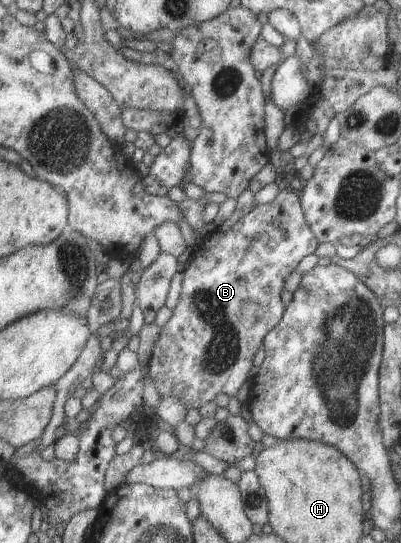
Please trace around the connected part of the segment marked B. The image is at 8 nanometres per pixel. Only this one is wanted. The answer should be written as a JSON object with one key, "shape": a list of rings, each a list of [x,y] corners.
{"shape":[[[289,188],[282,190],[273,203],[257,205],[255,209],[239,219],[226,233],[221,233],[221,231],[217,229],[207,241],[202,241],[198,246],[195,246],[192,253],[195,259],[183,271],[183,283],[181,285],[179,301],[172,310],[169,321],[162,327],[160,340],[153,350],[149,363],[150,377],[154,381],[159,393],[162,396],[176,397],[178,400],[185,402],[185,405],[190,410],[193,408],[201,409],[205,403],[213,401],[219,393],[226,393],[228,396],[237,397],[237,395],[239,395],[239,389],[247,383],[247,380],[251,380],[249,375],[251,375],[251,369],[253,369],[253,365],[255,365],[253,359],[255,359],[255,353],[259,351],[259,347],[264,345],[265,336],[267,336],[272,329],[275,329],[277,325],[281,323],[281,320],[284,319],[287,307],[285,307],[285,303],[283,303],[283,299],[281,299],[281,293],[283,293],[283,287],[285,287],[287,277],[289,277],[293,271],[297,270],[297,265],[299,265],[307,255],[311,255],[317,251],[318,243],[316,234],[306,220],[301,193]]]}

